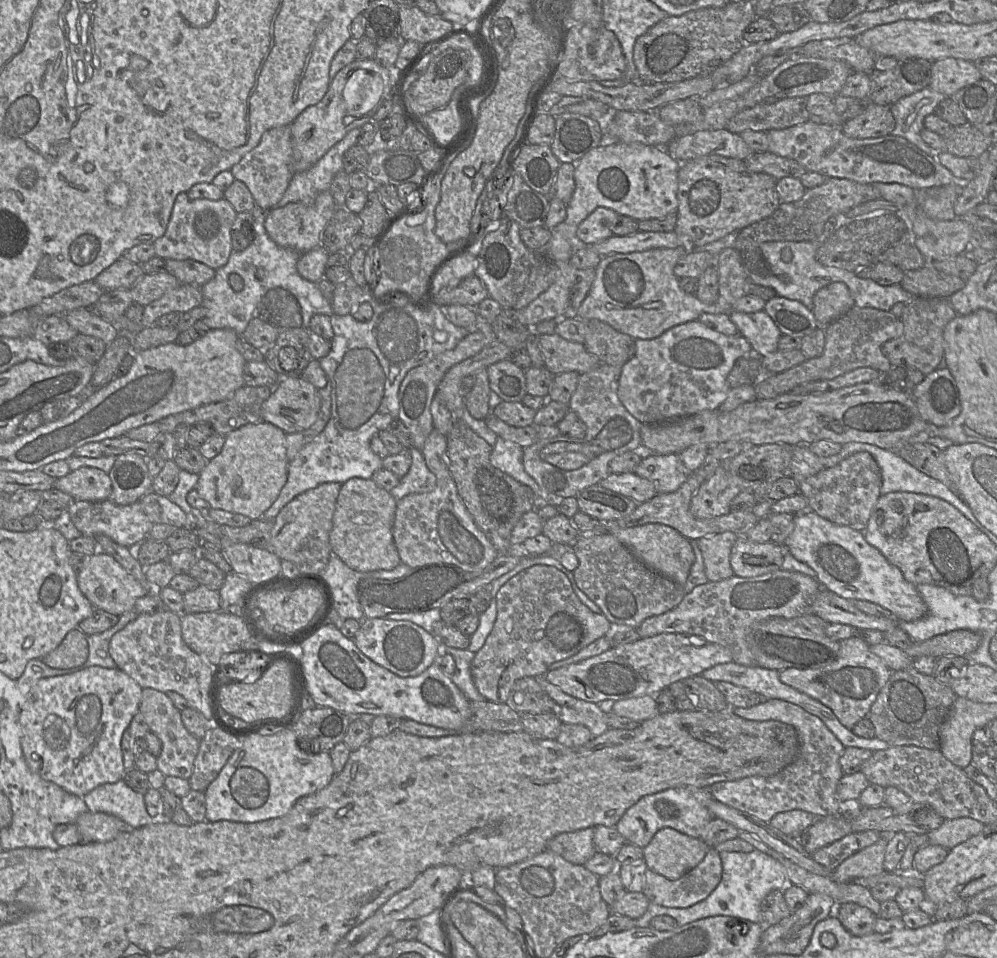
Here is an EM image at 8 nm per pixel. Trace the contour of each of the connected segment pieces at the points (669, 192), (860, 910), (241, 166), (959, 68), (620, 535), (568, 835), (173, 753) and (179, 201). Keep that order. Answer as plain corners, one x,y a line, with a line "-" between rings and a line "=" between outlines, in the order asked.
605,142
601,143
600,146
593,148
588,151
575,165
574,171
574,181
575,181
575,190
573,192
572,198
567,204
567,216
566,219
560,224
556,225
553,229
551,229
551,239
545,245
542,250
534,251
534,252
542,252
546,258
550,261
569,261
574,250
578,245
586,245
579,242
577,237
577,229
580,223
587,218
589,214
591,214
597,207
605,207
614,210
619,215
629,216
637,221
640,220
648,220
648,219
661,219
664,218
671,212
676,212
678,207
678,199
677,199
677,189
678,189
678,171
681,163
673,159
665,149
661,149
660,147
655,147
651,145
645,145
642,143
624,143
624,142
=
856,903
840,904
836,907
834,914
855,936
865,936
875,932
874,925
878,916
866,907
=
284,125
265,131
258,145
247,152
231,168
231,172
236,180
248,187
256,206
262,209
274,207
283,197
294,176
291,126
=
944,58
932,63
929,86
946,98
951,98
960,89
981,79
981,74
974,62
957,58
=
647,523
628,528
610,529
609,533
650,569
681,586
687,581
695,555
690,541
676,529
660,523
=
594,828
561,833
549,841
546,850
560,855
570,863
583,865
597,852
593,837
=
143,688
139,712
143,715
150,732
153,732
162,743
161,752
157,756
157,769
165,776
189,780
199,751
200,740
185,728
181,711
175,707
166,693
152,688
=
187,192
176,196
165,233
153,242
156,256
162,259
192,259
201,262
214,270
224,266
231,254
231,229
237,212
225,199
190,199

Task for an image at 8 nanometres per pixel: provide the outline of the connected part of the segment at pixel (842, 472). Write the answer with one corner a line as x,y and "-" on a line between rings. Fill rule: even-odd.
866,451
856,452
837,465
819,471
798,482
799,492
808,501
810,510
821,517
863,532
881,493
881,469

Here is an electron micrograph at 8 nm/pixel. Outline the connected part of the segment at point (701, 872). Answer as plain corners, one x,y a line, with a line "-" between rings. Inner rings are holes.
710,848
704,859
677,880
670,880
651,869
647,869
642,892
650,902
673,908
687,908
706,899
718,886
722,878
721,856
715,848

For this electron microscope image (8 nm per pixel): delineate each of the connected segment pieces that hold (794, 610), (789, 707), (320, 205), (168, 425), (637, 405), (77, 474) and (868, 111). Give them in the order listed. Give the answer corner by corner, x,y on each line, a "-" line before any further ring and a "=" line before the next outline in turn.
779,569
754,577
733,575
727,579
696,586
682,601
663,614
645,619
637,628
640,638
662,633
698,636
706,642
727,648
733,662
756,666
748,646
747,635
752,626
773,617
794,618
810,612
811,604
821,589
815,577
797,571
=
768,699
750,708
731,709
734,714
747,720
775,720
792,725
799,736
800,752
793,763
775,775
749,776
711,785
709,790
715,800
767,823
778,813
791,810
806,811
817,818
842,813
842,802
836,791
844,775
839,759
845,747
821,719
800,706
781,699
=
329,190
320,192
312,203
291,202
284,207
271,210
264,227
268,236
279,246
292,249
300,255
321,246
321,236
331,219
336,206
=
244,385
237,389
232,397
227,400
170,415
158,421
160,424
160,431
161,433
173,433
179,424
187,424
191,426
197,423
210,423
215,432
226,437
232,431
237,430
246,424
259,423
263,421
261,417
261,407
269,398
273,389
274,387
269,386
250,387
=
698,320
677,325
657,338
636,339
635,348
634,356
621,368
617,394
623,406
642,424
659,424
704,410
718,410
731,389
727,376
734,363
739,358
755,356
752,346
742,335
724,335
=
82,467
62,478
56,478
54,487
71,495
75,501
101,502
112,490
109,475
98,468
=
865,102
862,112
842,125
842,132
850,138
870,139
890,135
895,119
890,106

